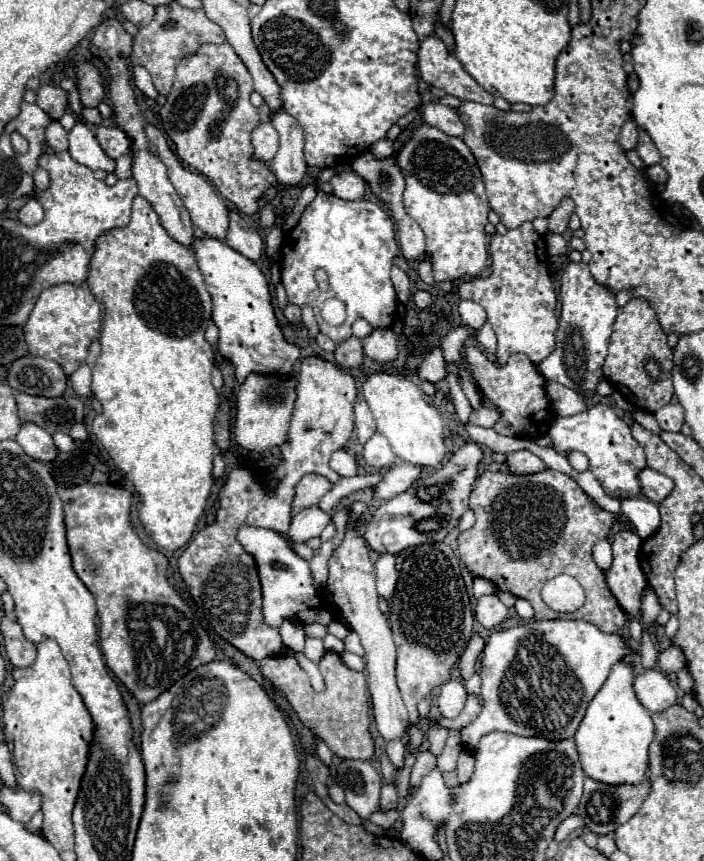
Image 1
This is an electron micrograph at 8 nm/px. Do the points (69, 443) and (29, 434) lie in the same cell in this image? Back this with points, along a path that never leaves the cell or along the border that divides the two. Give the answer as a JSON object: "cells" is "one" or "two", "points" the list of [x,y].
{"cells":"two","points":[[52,435],[53,440],[55,441],[55,446],[57,446],[58,448],[58,451]]}

